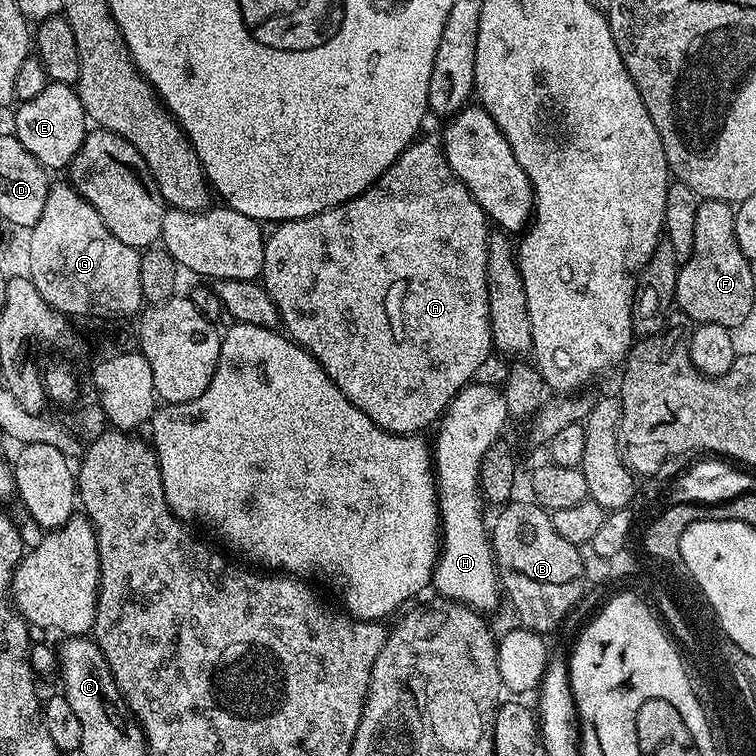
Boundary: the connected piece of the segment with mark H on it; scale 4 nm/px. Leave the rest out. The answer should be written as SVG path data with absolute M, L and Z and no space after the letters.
M473 382L448 404L448 409L438 421L438 427L435 429L436 444L434 440L434 447L431 449L442 525L440 554L436 558L436 569L432 572L431 587L437 588L444 595L441 597L445 601L465 604L467 608L474 608L481 614L488 614L488 611L502 600L502 589L496 571L496 556L492 553L490 528L486 520L484 524L486 504L480 494L480 467L486 450L490 450L495 440L501 439L503 432L500 431L509 420L503 391L499 387L491 388L488 384Z

